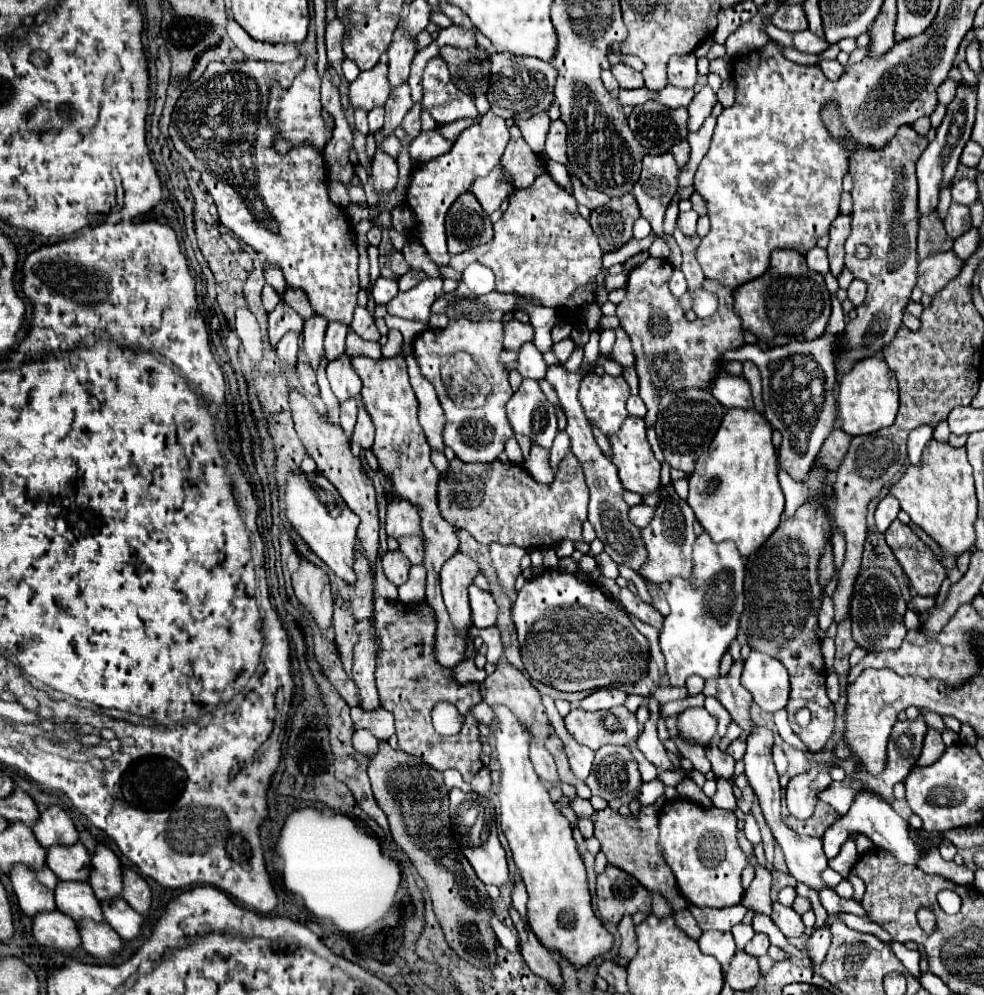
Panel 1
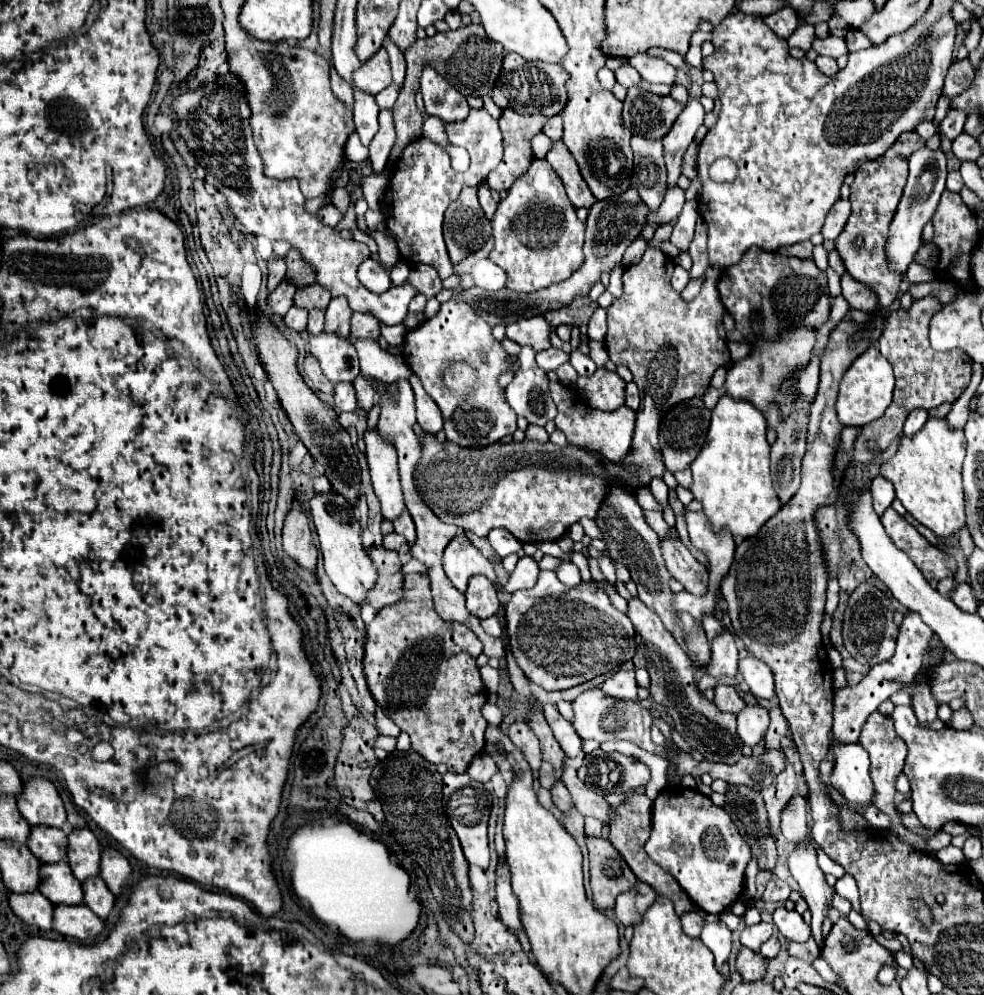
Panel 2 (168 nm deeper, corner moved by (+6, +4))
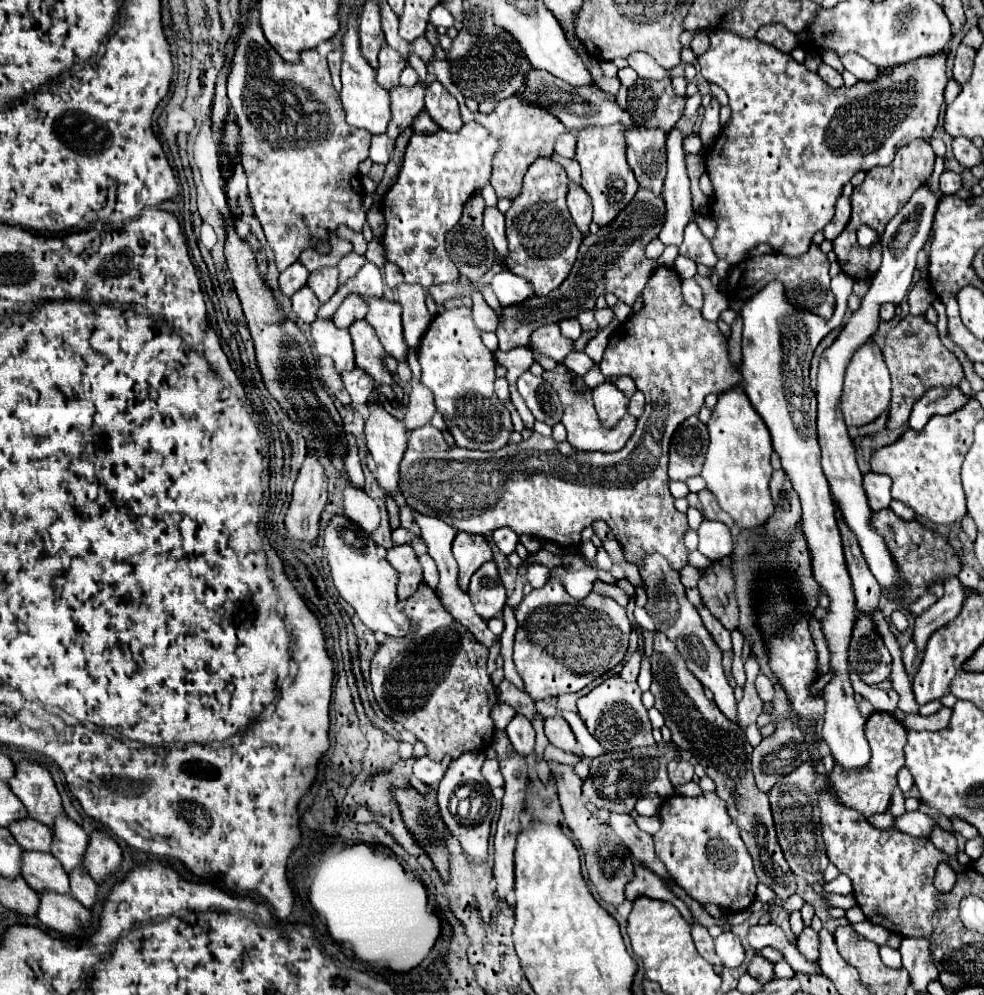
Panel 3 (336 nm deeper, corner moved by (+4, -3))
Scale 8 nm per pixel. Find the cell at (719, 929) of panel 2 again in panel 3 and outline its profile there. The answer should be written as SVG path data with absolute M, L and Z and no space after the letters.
M725 932L715 938L715 952L721 958L723 966L727 966L727 968L741 966L743 958L745 958L745 950L733 932Z

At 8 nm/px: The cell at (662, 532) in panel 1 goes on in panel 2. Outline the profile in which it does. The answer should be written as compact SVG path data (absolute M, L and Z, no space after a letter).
M671 527L671 535L663 539L663 557L667 569L671 571L673 579L681 581L685 589L697 597L705 595L709 589L709 571L691 555L691 551L681 543L677 537L677 529Z

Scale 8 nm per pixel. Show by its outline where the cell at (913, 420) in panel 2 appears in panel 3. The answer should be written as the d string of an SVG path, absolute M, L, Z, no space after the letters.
M931 388L931 392L925 392L925 396L915 404L911 418L909 418L909 428L919 432L925 428L931 416L945 416L951 414L967 404L967 396L961 390L955 392L943 392L943 388Z

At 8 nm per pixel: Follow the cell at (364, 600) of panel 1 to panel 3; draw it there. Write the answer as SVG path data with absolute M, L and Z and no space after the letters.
M393 546L387 550L387 562L399 572L399 584L397 584L397 598L399 602L407 602L407 598L417 590L419 582L423 582L421 566L417 562L415 552L411 552L411 546Z

